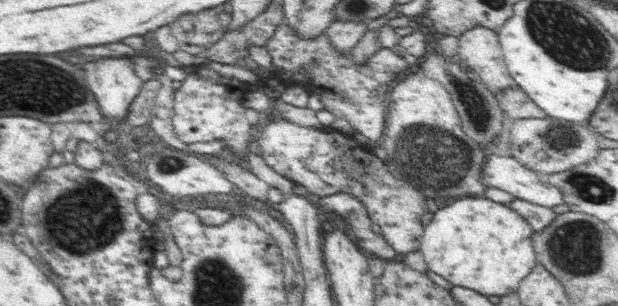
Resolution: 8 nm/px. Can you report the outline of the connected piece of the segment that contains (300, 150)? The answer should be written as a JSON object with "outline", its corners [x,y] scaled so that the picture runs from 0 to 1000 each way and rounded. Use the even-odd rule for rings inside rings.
{"outline":[[[434,389],[432,408],[422,422],[419,451],[409,458],[409,490],[426,513],[432,539],[477,605],[490,608],[502,631],[519,644],[536,641],[542,631],[565,631],[578,644],[589,670],[604,729],[617,742],[618,775],[629,804],[647,830],[660,830],[663,820],[680,817],[681,778],[688,735],[681,712],[693,693],[688,663],[689,637],[680,618],[668,618],[659,598],[644,592],[638,572],[629,565],[628,533],[610,520],[591,477],[581,471],[566,444],[566,431],[552,431],[524,422],[503,422],[477,408],[463,389]]]}

